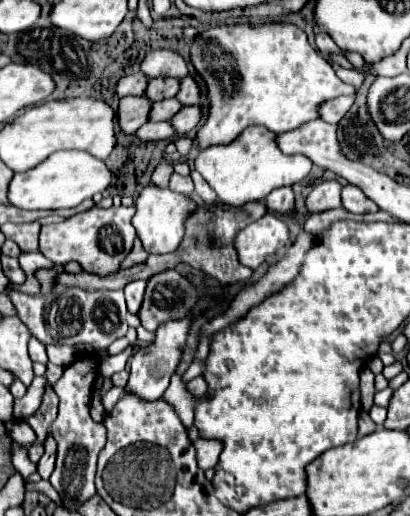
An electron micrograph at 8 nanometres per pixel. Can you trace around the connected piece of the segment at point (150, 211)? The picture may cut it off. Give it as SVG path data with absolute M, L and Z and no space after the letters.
M149 185L139 193L135 207L137 213L133 217L133 227L137 229L137 235L145 251L149 255L165 255L165 253L173 253L179 247L183 237L183 221L189 215L189 211L193 211L195 203L181 193L173 193L169 189L159 189Z

